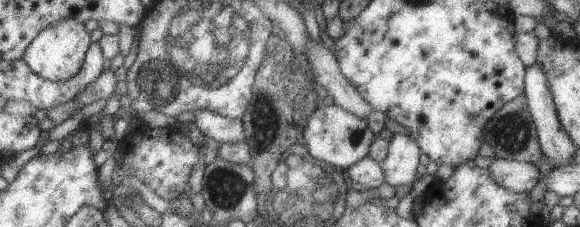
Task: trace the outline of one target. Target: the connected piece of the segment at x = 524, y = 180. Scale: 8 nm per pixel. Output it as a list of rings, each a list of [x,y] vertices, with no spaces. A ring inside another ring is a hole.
[[[495,158],[487,166],[493,184],[499,184],[509,192],[528,192],[539,182],[539,170],[536,165]]]

